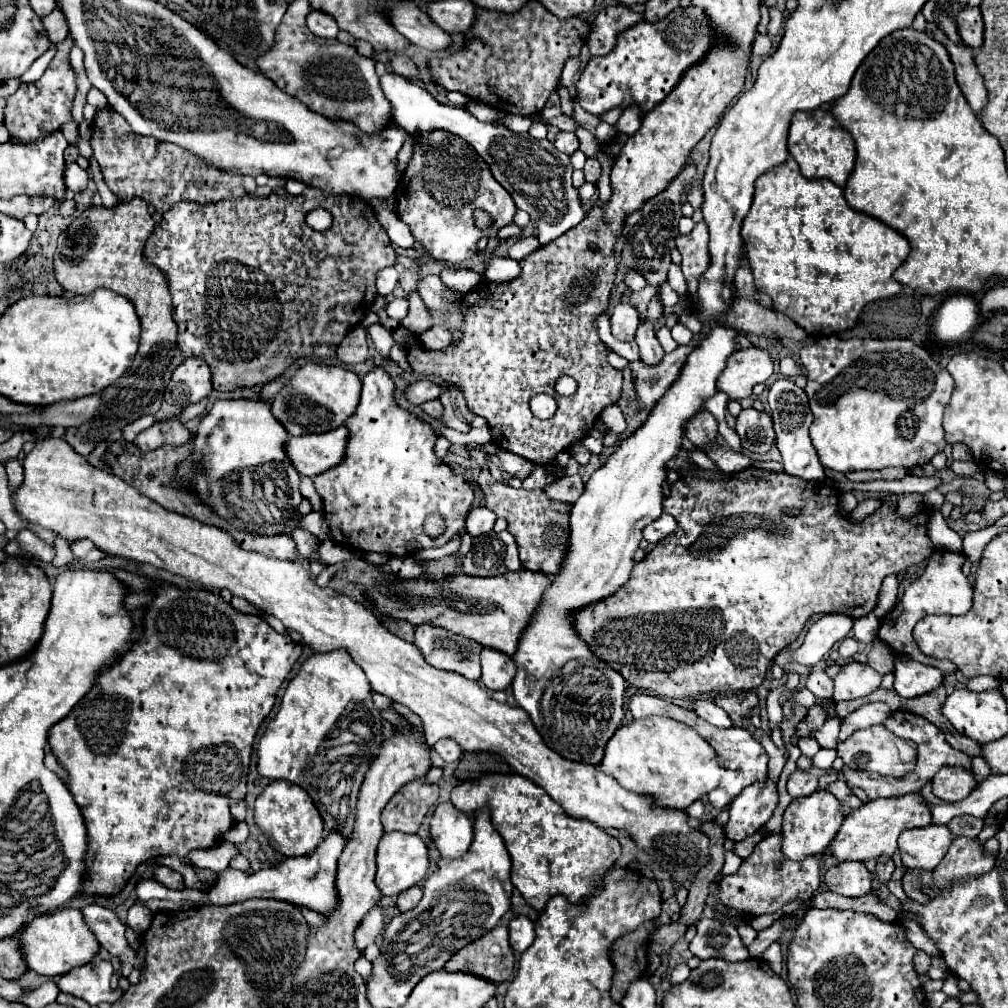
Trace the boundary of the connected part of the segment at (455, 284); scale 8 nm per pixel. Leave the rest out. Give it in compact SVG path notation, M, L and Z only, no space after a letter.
M443 268L441 270L441 282L449 288L455 288L457 292L469 292L477 286L481 280L481 274L473 270L463 270L463 268Z

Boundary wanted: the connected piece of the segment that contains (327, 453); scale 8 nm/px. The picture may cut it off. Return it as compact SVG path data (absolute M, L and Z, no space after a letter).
M341 426L337 430L329 430L323 434L307 434L307 436L289 436L285 440L285 454L289 456L291 464L295 466L295 470L301 476L315 476L321 474L323 470L329 470L331 466L337 466L337 462L341 462L343 458L343 450L347 446L347 430Z

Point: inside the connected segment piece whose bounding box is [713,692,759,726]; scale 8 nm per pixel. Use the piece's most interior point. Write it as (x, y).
(738, 706)

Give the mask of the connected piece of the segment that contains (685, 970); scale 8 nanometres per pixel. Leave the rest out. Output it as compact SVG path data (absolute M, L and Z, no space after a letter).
M679 962L677 966L675 966L675 970L671 972L671 984L679 984L679 982L685 982L687 978L689 978L689 966L685 964L685 962Z

